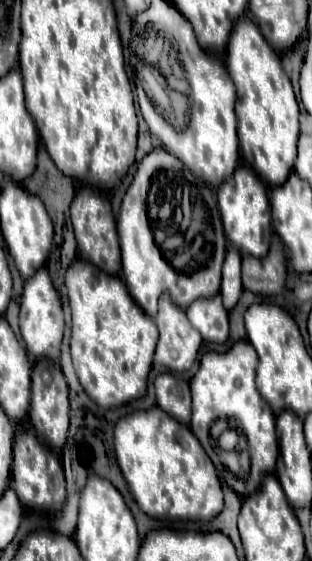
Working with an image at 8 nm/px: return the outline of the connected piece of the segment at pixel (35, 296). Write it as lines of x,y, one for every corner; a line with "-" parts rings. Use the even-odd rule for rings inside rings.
40,268
24,284
24,294
20,304
20,334
26,342
26,350
32,356
50,358
50,360
56,360
60,356
60,346
64,336
64,314
62,314
62,304
54,290
52,278
46,268

